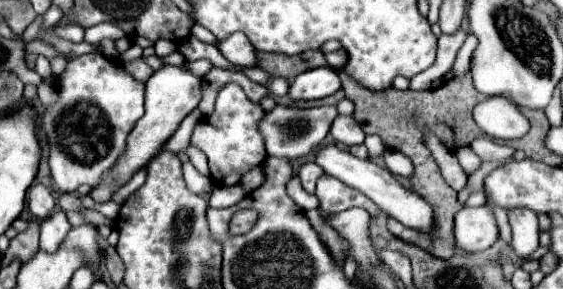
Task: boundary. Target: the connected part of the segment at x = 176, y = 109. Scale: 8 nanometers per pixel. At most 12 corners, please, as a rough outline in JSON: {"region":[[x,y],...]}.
{"region":[[164,65],[146,81],[146,113],[104,183],[110,201],[202,99],[202,79]]}

